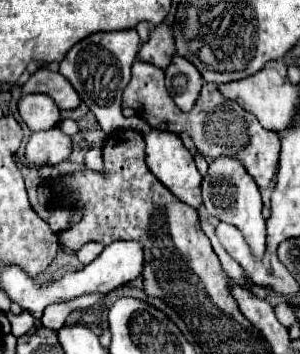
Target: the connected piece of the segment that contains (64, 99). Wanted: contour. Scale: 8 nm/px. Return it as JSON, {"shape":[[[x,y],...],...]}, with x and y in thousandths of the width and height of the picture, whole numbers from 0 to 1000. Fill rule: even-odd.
{"shape":[[[137,192],[123,198],[83,237],[77,237],[77,266],[97,266],[97,260],[143,260],[143,266],[163,266],[183,294],[203,305],[203,311],[243,311],[270,294],[270,277],[257,271],[250,249],[237,243],[237,232],[197,209],[197,203],[170,203],[157,192]]]}

